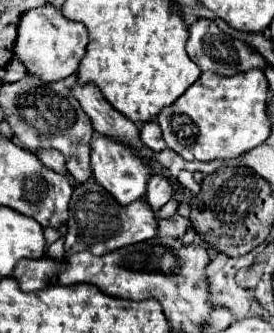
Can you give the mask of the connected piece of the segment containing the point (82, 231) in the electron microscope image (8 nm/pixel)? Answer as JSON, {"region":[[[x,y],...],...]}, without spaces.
{"region":[[[90,179],[86,185],[74,187],[70,199],[70,219],[66,225],[68,231],[64,237],[64,249],[70,253],[90,251],[92,255],[104,255],[114,249],[152,239],[158,231],[156,213],[150,209],[148,203],[140,199],[132,205],[116,205],[110,193],[104,193],[104,189],[100,189],[94,179]]]}

